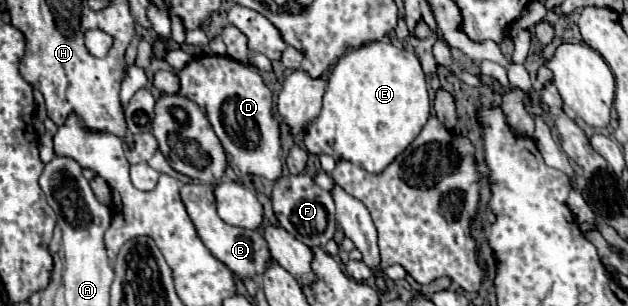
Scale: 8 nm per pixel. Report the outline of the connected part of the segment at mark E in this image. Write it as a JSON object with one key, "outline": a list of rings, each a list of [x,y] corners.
{"outline":[[[388,36],[344,54],[332,68],[322,112],[306,130],[306,150],[350,160],[378,174],[420,134],[431,113],[431,104],[420,60],[396,48]]]}

